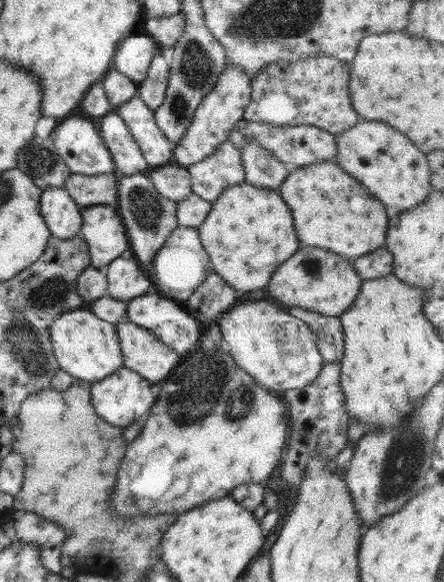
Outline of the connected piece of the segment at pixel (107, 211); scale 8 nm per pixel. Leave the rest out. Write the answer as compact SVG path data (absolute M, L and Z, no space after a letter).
M94 205L81 207L82 227L80 237L88 244L89 257L92 268L105 270L114 259L121 257L129 248L129 241L125 227L117 210L108 205Z

